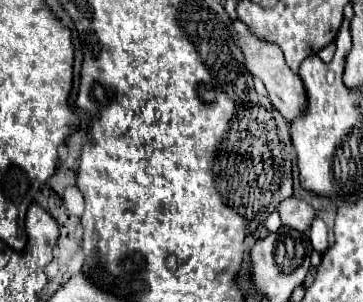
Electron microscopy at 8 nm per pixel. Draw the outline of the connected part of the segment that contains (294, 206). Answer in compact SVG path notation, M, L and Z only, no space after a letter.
M287 198L283 200L279 206L277 206L277 212L281 216L281 222L283 226L287 228L293 228L293 230L307 230L315 218L315 212L313 208L303 202L303 200L297 200L297 198Z

